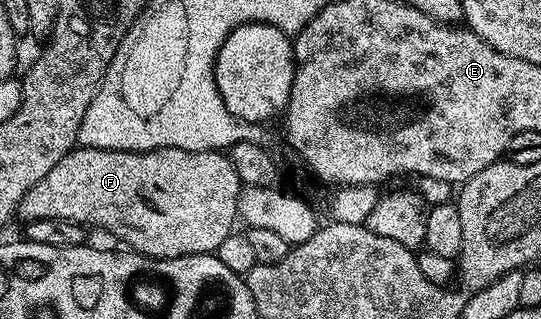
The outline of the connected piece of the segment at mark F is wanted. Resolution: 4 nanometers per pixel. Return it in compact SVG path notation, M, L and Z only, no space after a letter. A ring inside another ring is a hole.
M77 146L71 152L65 154L62 162L58 162L58 166L54 166L54 170L50 170L50 174L46 174L46 178L42 178L42 182L30 186L30 190L19 204L18 216L24 222L37 220L38 218L62 218L85 226L97 224L98 227L113 232L118 239L125 240L128 243L125 245L131 251L138 252L141 256L152 256L156 260L169 260L170 258L182 258L183 256L206 256L215 253L216 248L222 246L222 242L228 236L233 235L232 223L237 223L238 220L236 207L238 206L241 187L240 178L231 164L230 156L220 150L215 152L191 152L181 148L155 148L153 152L119 152L118 150Z

